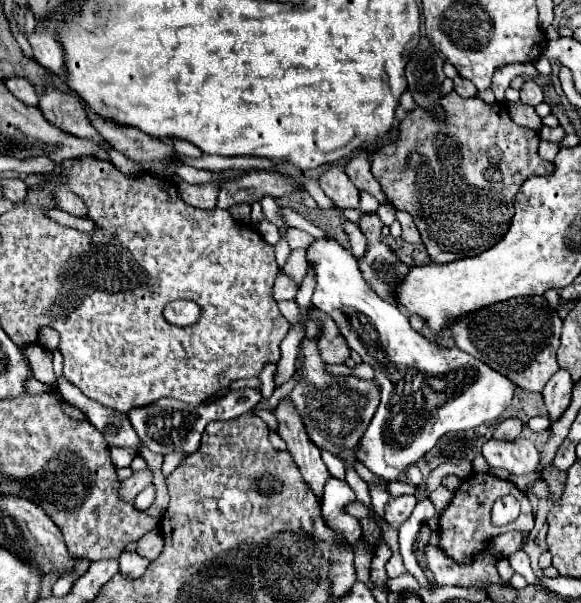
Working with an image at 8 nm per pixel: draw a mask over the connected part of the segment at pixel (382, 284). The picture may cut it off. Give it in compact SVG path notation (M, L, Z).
M377 214L361 216L359 228L367 236L367 250L359 262L363 278L367 280L371 290L377 292L383 300L399 306L395 288L409 274L409 266L403 264L395 256L395 252L381 240L383 224L381 224Z

